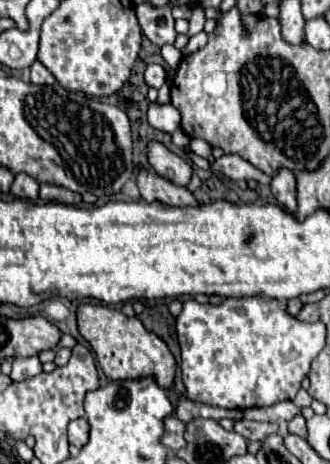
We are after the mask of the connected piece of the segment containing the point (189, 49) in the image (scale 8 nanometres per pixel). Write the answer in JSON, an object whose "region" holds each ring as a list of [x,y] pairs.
{"region":[[[202,31],[202,33],[190,37],[187,45],[181,52],[184,56],[189,55],[194,51],[198,51],[198,49],[202,49],[206,45],[206,41],[208,41],[208,35]]]}

